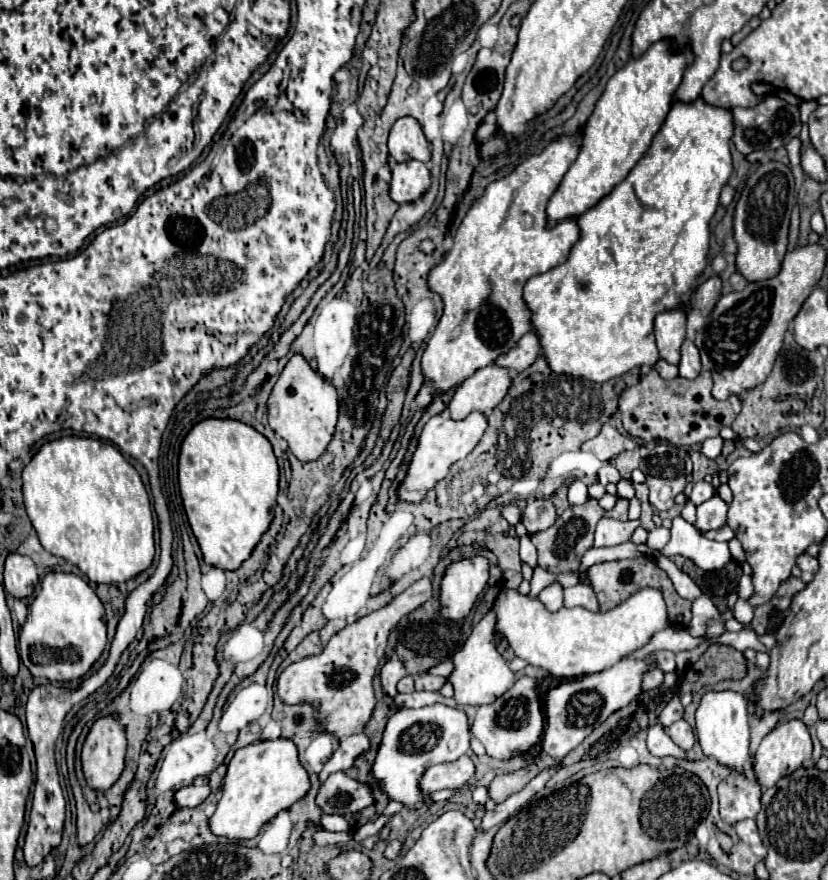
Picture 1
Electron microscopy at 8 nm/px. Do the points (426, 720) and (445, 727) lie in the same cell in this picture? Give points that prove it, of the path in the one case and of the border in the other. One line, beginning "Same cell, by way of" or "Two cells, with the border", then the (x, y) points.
Same cell, by way of (440, 714)

